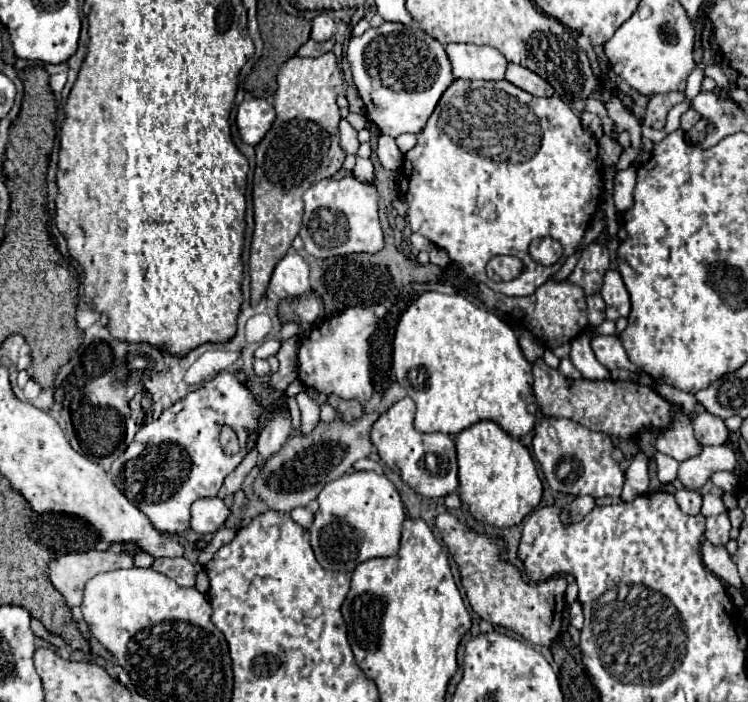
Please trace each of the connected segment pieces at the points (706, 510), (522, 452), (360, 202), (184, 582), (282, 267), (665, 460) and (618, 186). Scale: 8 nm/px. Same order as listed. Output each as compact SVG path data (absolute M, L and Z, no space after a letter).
M710 497L710 499L703 499L701 514L703 514L705 517L717 516L726 511L728 511L728 508L725 506L725 504L723 504L721 498L717 499L717 497Z
M477 422L455 436L457 464L459 464L459 498L463 506L483 524L515 526L529 512L533 512L543 494L535 462L529 450L495 422Z
M345 176L341 180L327 178L317 184L313 184L305 196L305 214L303 214L303 226L299 236L303 238L305 250L315 258L331 258L331 256L345 256L353 252L379 252L383 248L383 230L377 216L377 190L373 184L363 184L353 176Z
M183 556L181 558L157 558L151 568L169 576L179 586L195 586L197 572L195 572L193 564Z
M291 248L283 260L275 266L275 272L269 282L269 290L279 298L301 296L311 288L309 264Z
M657 452L655 456L657 460L657 478L661 484L669 484L677 478L677 468L679 468L679 462L671 456L665 456L661 452Z
M629 166L627 170L617 172L615 176L615 192L613 192L613 202L619 212L625 212L627 208L633 206L633 188L635 188L635 166Z

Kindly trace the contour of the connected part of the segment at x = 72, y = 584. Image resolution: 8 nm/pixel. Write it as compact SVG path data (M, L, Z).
M79 552L65 554L49 564L49 580L65 596L69 608L79 606L83 600L83 588L99 572L117 568L133 568L133 556L127 552Z

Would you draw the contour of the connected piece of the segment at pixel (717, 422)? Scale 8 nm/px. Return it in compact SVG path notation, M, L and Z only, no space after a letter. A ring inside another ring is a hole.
M703 412L697 416L697 420L693 420L693 430L701 446L721 446L729 440L729 430L725 422L709 412Z

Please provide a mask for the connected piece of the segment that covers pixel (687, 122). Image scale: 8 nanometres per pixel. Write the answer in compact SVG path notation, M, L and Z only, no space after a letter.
M689 108L689 110L681 116L681 128L687 132L687 130L691 130L699 120L701 120L701 114L695 112L693 108Z

